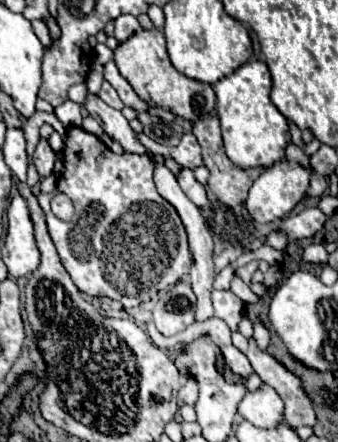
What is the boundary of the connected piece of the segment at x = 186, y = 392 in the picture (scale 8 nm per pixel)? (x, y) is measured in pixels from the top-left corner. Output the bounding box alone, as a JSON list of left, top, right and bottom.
[178,380,198,404]

